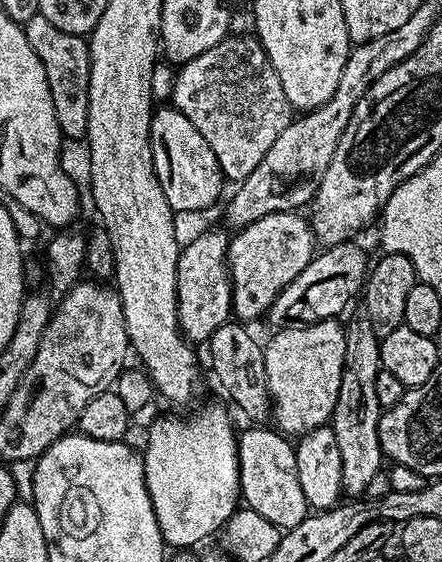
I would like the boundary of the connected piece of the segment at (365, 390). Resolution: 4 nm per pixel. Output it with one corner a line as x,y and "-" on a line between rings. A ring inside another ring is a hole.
357,314
352,321
347,321
344,329
346,338
346,358
342,370
342,386
338,390
338,402
334,402
334,414
330,421
334,437
338,440
339,453
342,454
343,495
348,498
364,496
366,486
374,474
382,471
382,453
378,426
382,411
378,402
376,380
380,373
380,341
370,326
370,318

